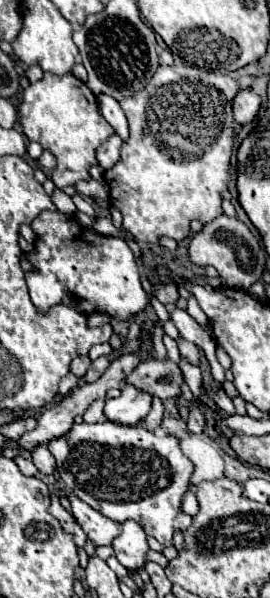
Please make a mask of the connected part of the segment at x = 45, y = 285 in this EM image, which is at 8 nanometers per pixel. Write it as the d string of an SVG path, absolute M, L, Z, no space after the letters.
M42 211L38 219L32 223L32 231L36 233L34 249L26 253L26 259L34 265L32 271L26 273L26 283L30 291L30 301L36 311L44 315L50 307L62 303L66 307L74 307L80 313L108 313L118 321L128 321L134 315L146 311L150 297L140 285L140 271L134 261L134 255L122 237L106 237L96 233L94 229L82 227L74 215L66 215L60 211Z

